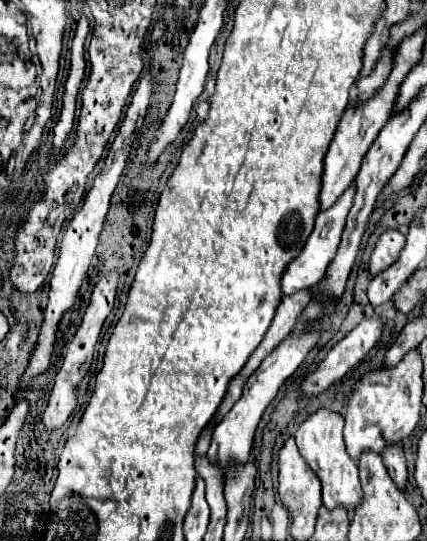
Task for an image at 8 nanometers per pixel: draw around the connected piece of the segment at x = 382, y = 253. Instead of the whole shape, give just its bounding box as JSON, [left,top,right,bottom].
[369,230,405,276]

